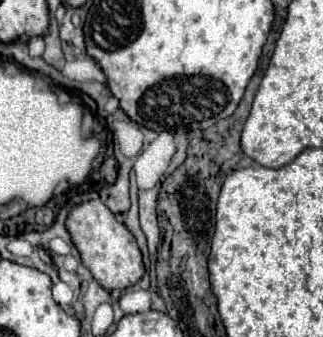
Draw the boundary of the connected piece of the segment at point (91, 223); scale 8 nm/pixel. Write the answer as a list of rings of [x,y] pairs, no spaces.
[[[91,200],[75,206],[67,216],[67,230],[81,254],[81,264],[91,270],[93,278],[107,292],[125,290],[143,278],[145,264],[135,236],[127,232],[125,224],[119,222],[117,216],[101,200]]]

